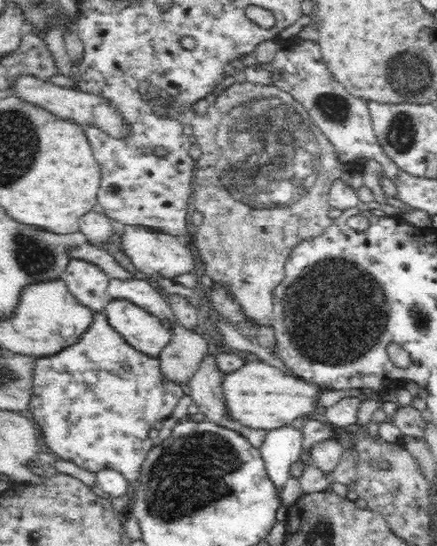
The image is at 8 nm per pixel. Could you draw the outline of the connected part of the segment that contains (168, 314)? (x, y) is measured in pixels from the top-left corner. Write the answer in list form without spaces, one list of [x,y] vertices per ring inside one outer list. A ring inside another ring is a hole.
[[[134,276],[109,278],[106,294],[112,301],[127,300],[164,321],[176,322],[175,313],[167,304],[164,294],[156,291],[149,280],[136,279]]]

